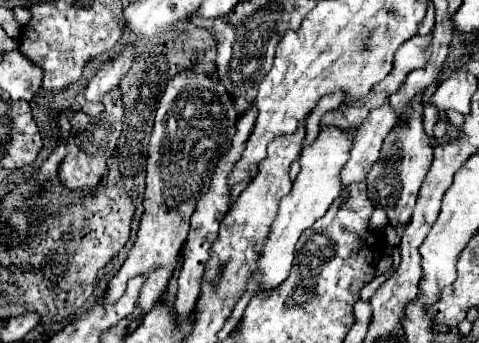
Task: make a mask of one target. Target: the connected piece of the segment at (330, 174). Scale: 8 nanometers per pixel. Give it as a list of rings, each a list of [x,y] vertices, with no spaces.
[[[331,126],[331,128],[323,128],[317,140],[301,152],[301,160],[299,160],[301,172],[295,178],[291,192],[285,198],[281,198],[279,212],[271,224],[267,242],[263,244],[261,254],[255,262],[255,270],[249,276],[249,280],[257,278],[255,296],[269,296],[289,276],[289,270],[293,266],[293,250],[299,236],[303,234],[303,230],[313,226],[315,220],[325,216],[325,212],[329,210],[329,206],[341,192],[337,178],[339,178],[341,166],[349,160],[351,146],[353,146],[353,140],[349,140],[337,126]]]

